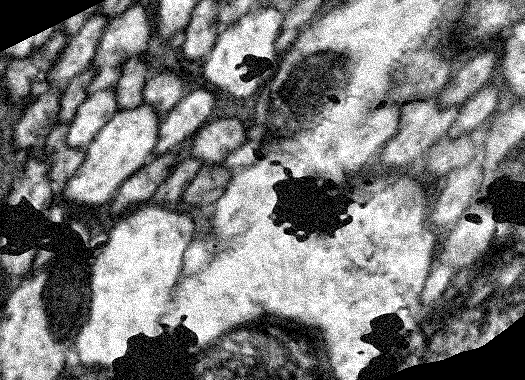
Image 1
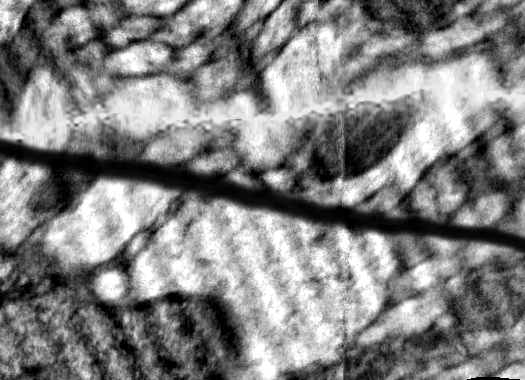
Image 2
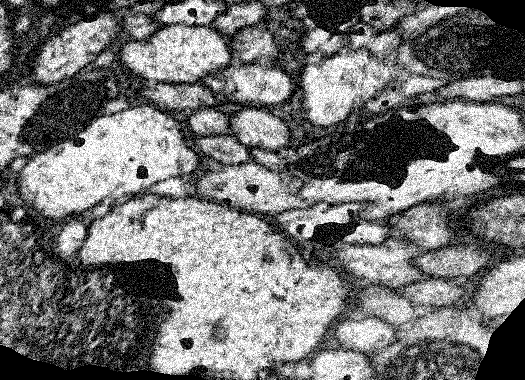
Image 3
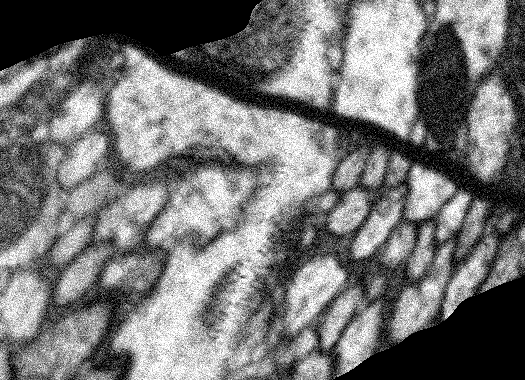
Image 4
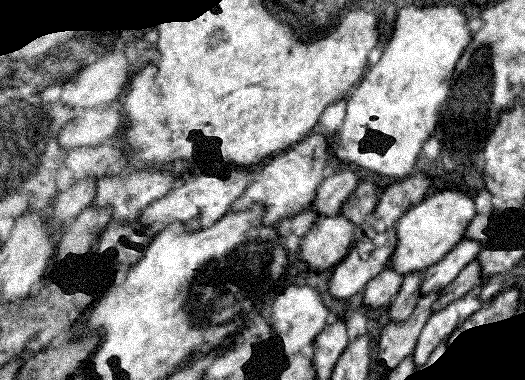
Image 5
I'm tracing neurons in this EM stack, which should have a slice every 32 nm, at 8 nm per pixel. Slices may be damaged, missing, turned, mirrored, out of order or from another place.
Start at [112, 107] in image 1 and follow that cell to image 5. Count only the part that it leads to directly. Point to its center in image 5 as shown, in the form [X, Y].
[437, 276]

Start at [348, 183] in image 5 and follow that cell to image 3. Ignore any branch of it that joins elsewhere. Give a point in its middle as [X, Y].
[229, 150]

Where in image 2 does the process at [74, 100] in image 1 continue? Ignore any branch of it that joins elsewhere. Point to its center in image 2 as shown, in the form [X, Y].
[138, 27]

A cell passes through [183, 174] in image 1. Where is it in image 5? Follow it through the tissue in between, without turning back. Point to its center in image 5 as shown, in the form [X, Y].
[360, 204]

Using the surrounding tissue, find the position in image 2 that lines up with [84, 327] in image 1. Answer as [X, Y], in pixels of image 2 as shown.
[73, 204]

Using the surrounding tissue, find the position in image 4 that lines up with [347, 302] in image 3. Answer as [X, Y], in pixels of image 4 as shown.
[116, 168]

